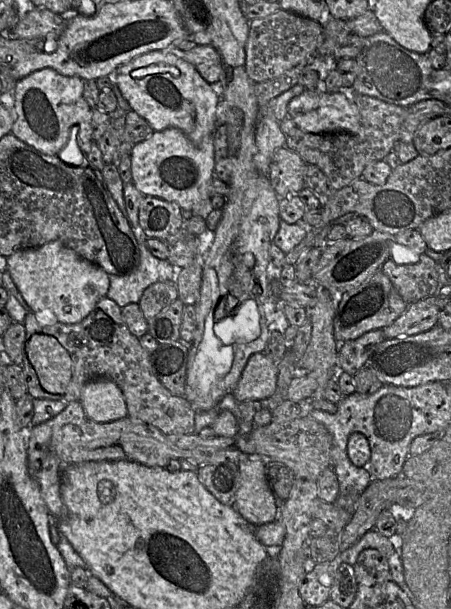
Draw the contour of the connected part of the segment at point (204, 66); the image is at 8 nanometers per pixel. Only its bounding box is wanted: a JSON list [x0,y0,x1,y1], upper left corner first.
[172,45,222,87]

